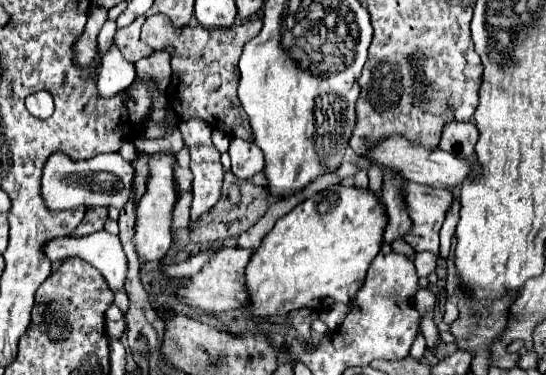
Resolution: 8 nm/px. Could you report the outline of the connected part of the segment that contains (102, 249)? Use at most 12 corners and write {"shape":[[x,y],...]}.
{"shape":[[105,230],[43,244],[51,262],[83,258],[93,264],[115,304],[127,314],[127,256],[119,236]]}

